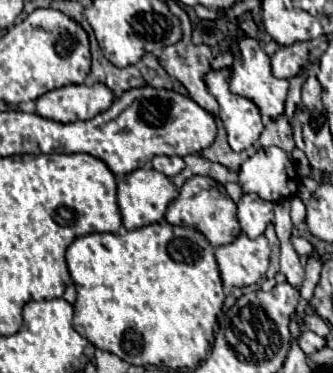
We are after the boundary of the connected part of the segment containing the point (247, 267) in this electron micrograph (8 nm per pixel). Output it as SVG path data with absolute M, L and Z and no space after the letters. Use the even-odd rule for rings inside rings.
M241 233L233 243L215 249L221 279L225 288L241 288L257 283L269 267L271 247L265 235L249 239Z

